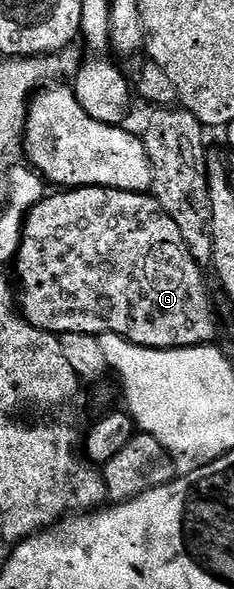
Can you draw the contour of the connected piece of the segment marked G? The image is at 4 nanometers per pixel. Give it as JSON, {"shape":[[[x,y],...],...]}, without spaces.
{"shape":[[[79,186],[79,187],[77,187],[77,188],[66,188],[66,189],[63,189],[63,190],[62,190],[62,191],[61,191],[61,192],[54,192],[54,193],[58,193],[58,194],[52,194],[52,192],[50,192],[50,193],[47,193],[47,194],[46,194],[46,195],[45,195],[45,197],[42,197],[42,199],[40,199],[40,201],[39,201],[39,202],[38,202],[38,203],[36,203],[36,205],[35,205],[35,206],[34,206],[34,207],[32,207],[32,208],[31,208],[31,209],[30,209],[30,210],[29,210],[29,212],[28,212],[28,213],[27,213],[27,214],[26,214],[26,219],[25,219],[25,222],[24,222],[24,224],[23,224],[23,228],[22,228],[22,243],[20,243],[20,244],[19,244],[19,250],[18,250],[18,255],[17,255],[17,257],[16,257],[16,265],[17,265],[17,264],[18,264],[18,278],[17,278],[17,274],[16,274],[16,302],[17,302],[17,305],[18,305],[18,306],[19,306],[19,307],[20,307],[20,313],[21,313],[21,315],[22,315],[22,317],[23,317],[23,318],[25,318],[25,319],[26,319],[26,321],[28,321],[28,322],[31,322],[31,323],[32,323],[32,324],[33,324],[33,326],[35,326],[35,327],[36,327],[36,328],[40,328],[40,329],[41,329],[41,330],[47,330],[47,331],[48,331],[48,333],[50,333],[50,334],[56,334],[56,335],[59,335],[59,336],[61,336],[61,335],[63,335],[63,334],[71,334],[71,333],[72,333],[72,332],[80,332],[80,333],[81,333],[81,334],[97,334],[97,335],[99,335],[99,334],[118,334],[118,335],[119,335],[119,336],[121,336],[121,337],[122,337],[122,338],[126,338],[126,339],[128,339],[128,341],[129,341],[129,342],[130,342],[130,343],[131,343],[131,344],[132,344],[132,345],[133,345],[133,346],[143,346],[143,347],[144,347],[144,348],[148,348],[148,349],[149,349],[149,350],[179,350],[179,349],[180,349],[180,348],[184,348],[184,347],[185,347],[185,346],[205,346],[205,345],[207,345],[207,344],[210,344],[210,343],[213,343],[213,342],[214,342],[214,341],[215,341],[215,339],[214,339],[214,337],[216,337],[216,336],[217,336],[217,334],[218,334],[218,314],[217,314],[217,312],[216,312],[216,311],[214,311],[214,302],[213,302],[213,300],[212,300],[212,299],[210,299],[210,286],[209,286],[209,284],[208,284],[208,283],[206,283],[206,278],[205,278],[205,276],[204,276],[204,275],[202,275],[202,274],[204,274],[204,270],[203,270],[203,267],[201,267],[201,266],[199,266],[199,264],[198,264],[198,262],[197,262],[197,260],[195,260],[195,259],[194,259],[194,258],[193,258],[193,256],[192,256],[192,255],[191,255],[191,254],[190,254],[190,249],[188,249],[188,247],[186,247],[186,241],[185,241],[185,240],[184,240],[184,236],[180,236],[180,228],[176,228],[176,220],[172,220],[172,216],[168,216],[168,212],[164,212],[164,208],[163,208],[163,207],[162,207],[162,205],[160,205],[160,203],[159,203],[159,202],[157,202],[157,201],[156,201],[156,200],[155,200],[155,198],[154,198],[154,197],[152,197],[152,196],[151,196],[151,195],[150,195],[150,194],[149,194],[149,193],[146,193],[146,192],[143,192],[143,193],[140,193],[140,194],[134,194],[134,193],[132,193],[132,191],[130,191],[130,190],[109,190],[109,188],[108,188],[108,187],[106,187],[106,186]]]}

